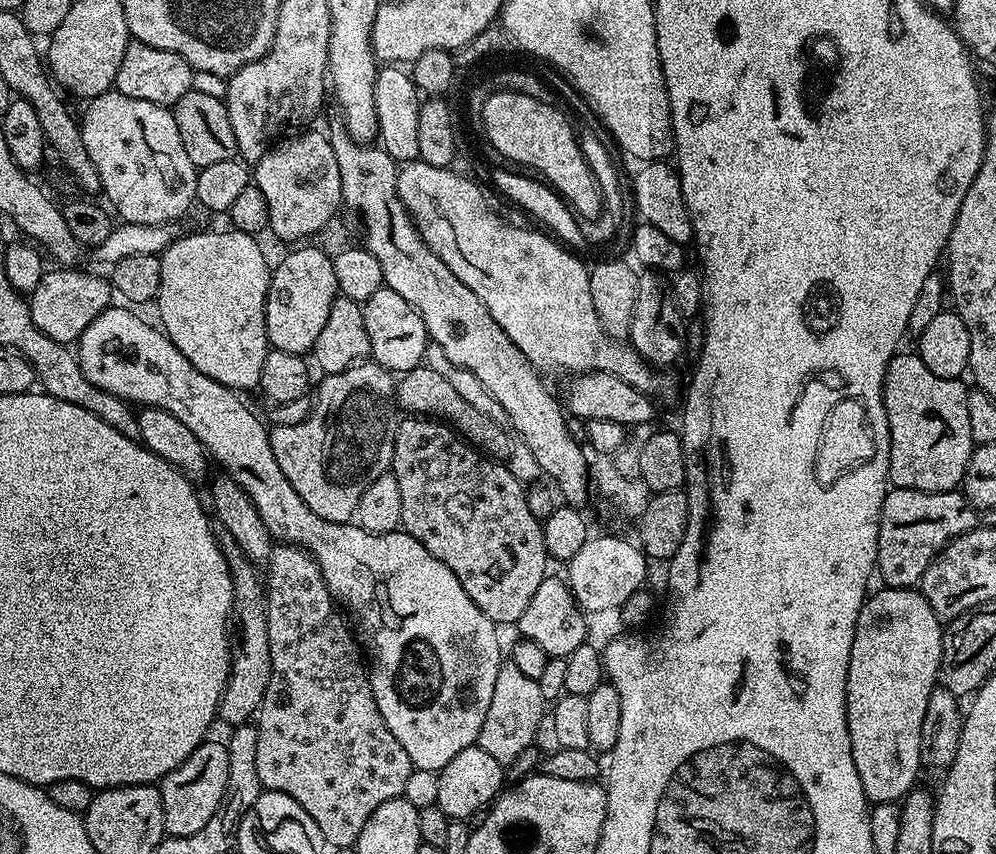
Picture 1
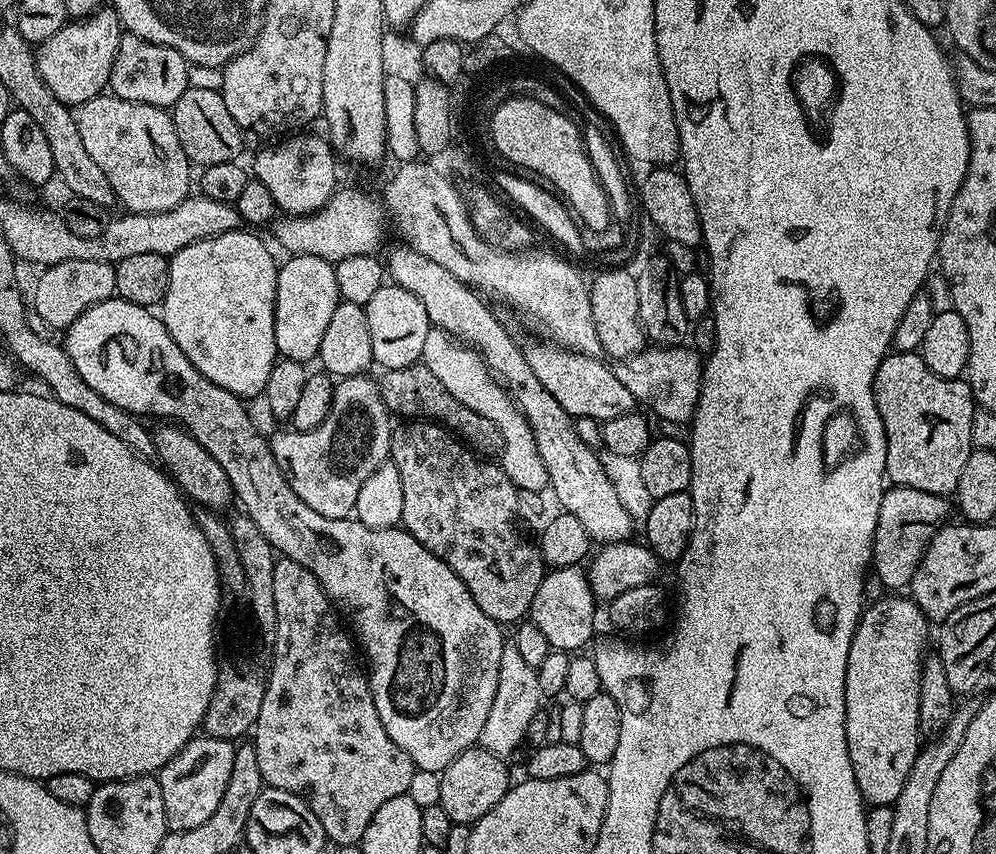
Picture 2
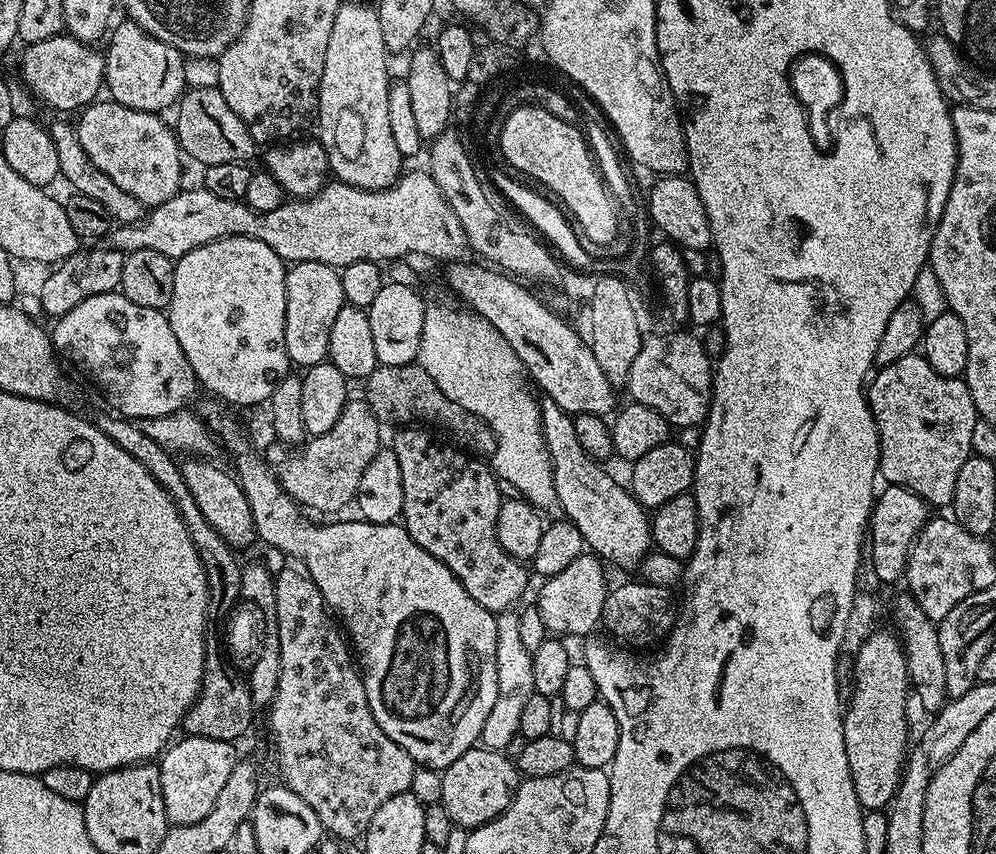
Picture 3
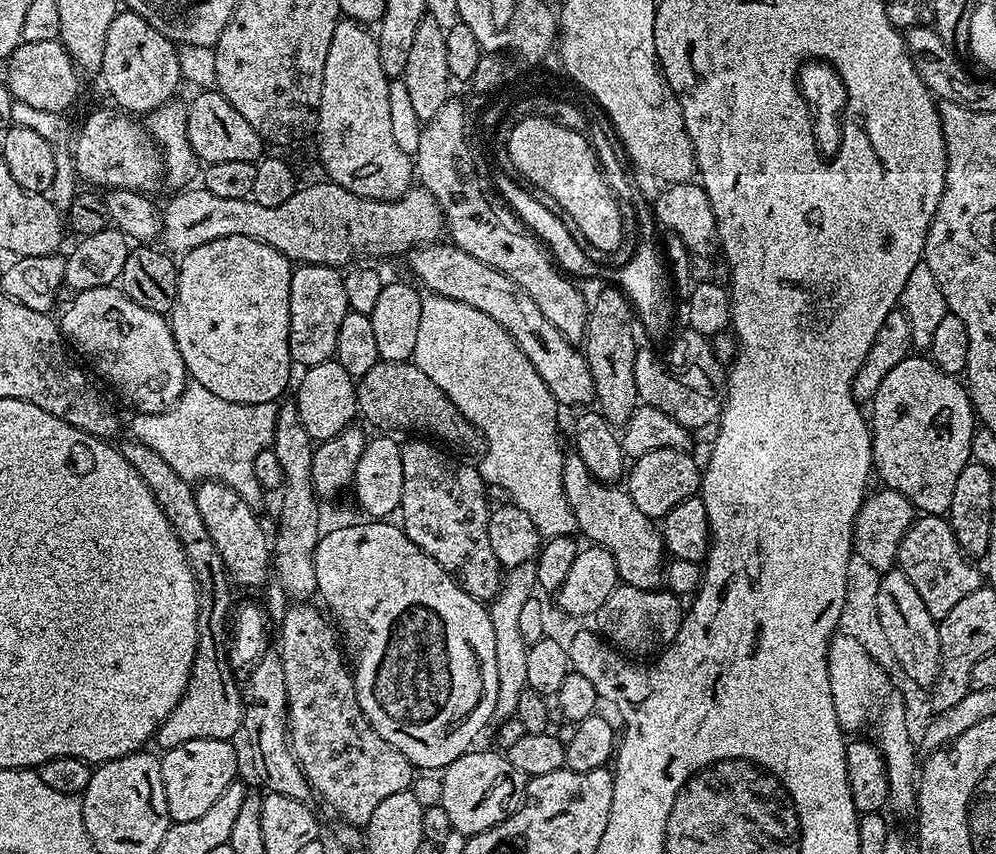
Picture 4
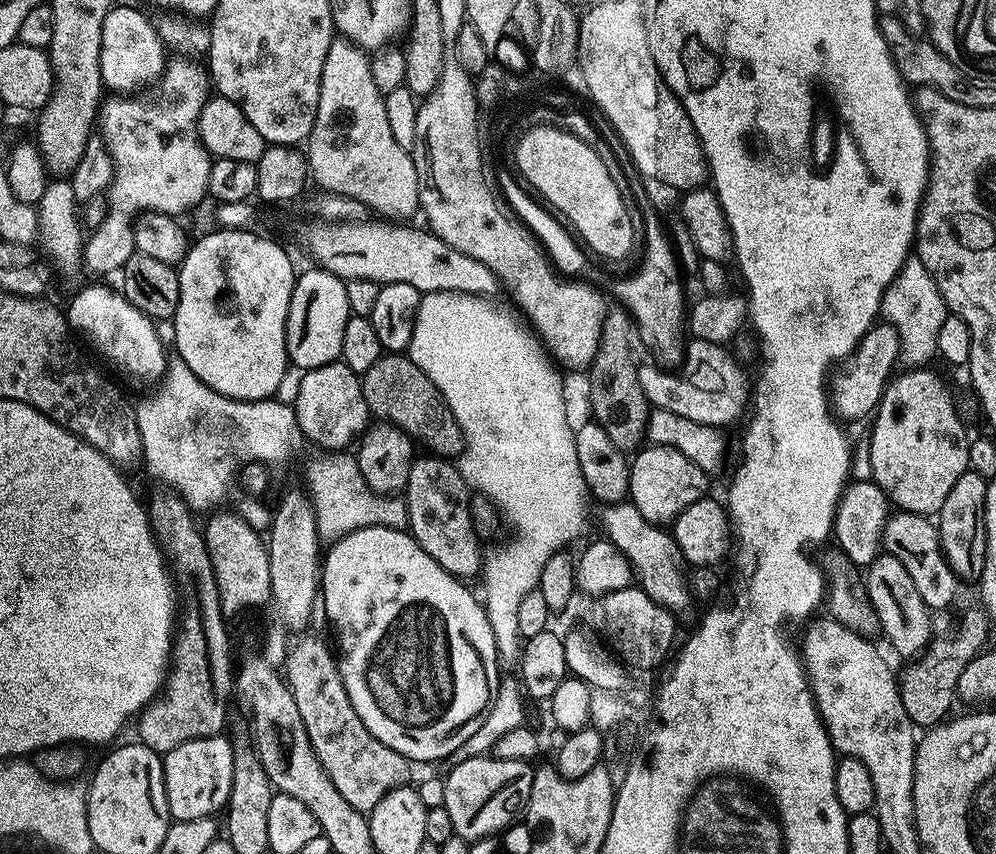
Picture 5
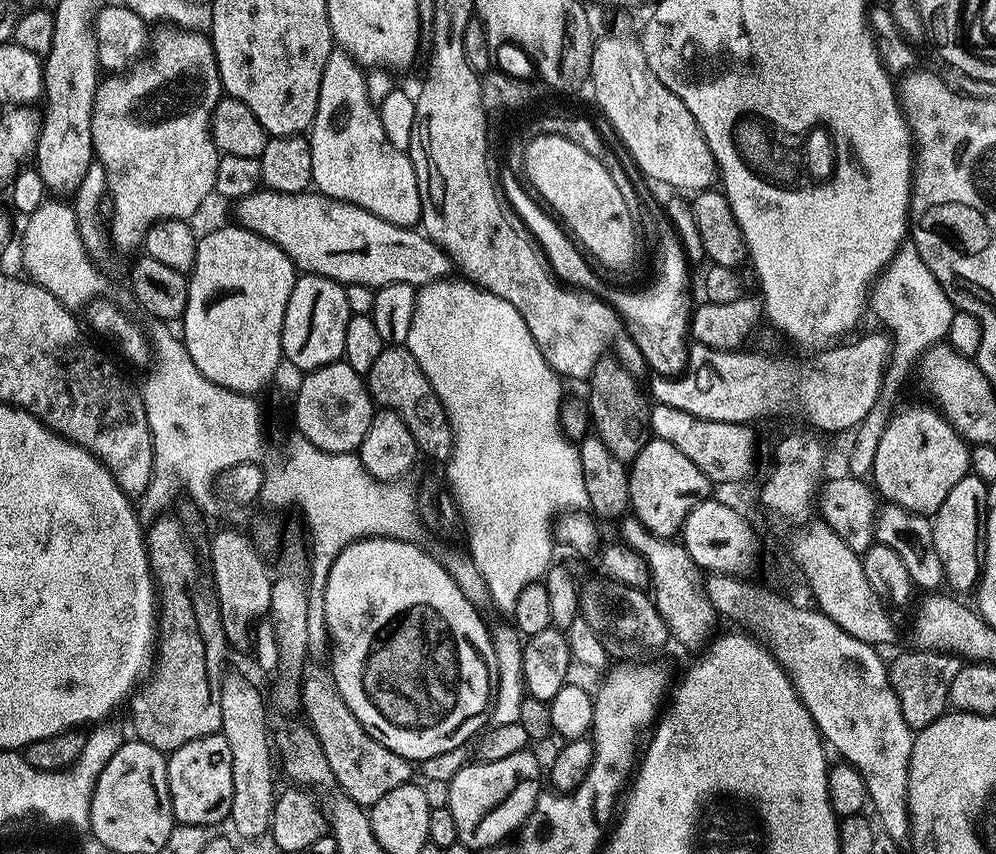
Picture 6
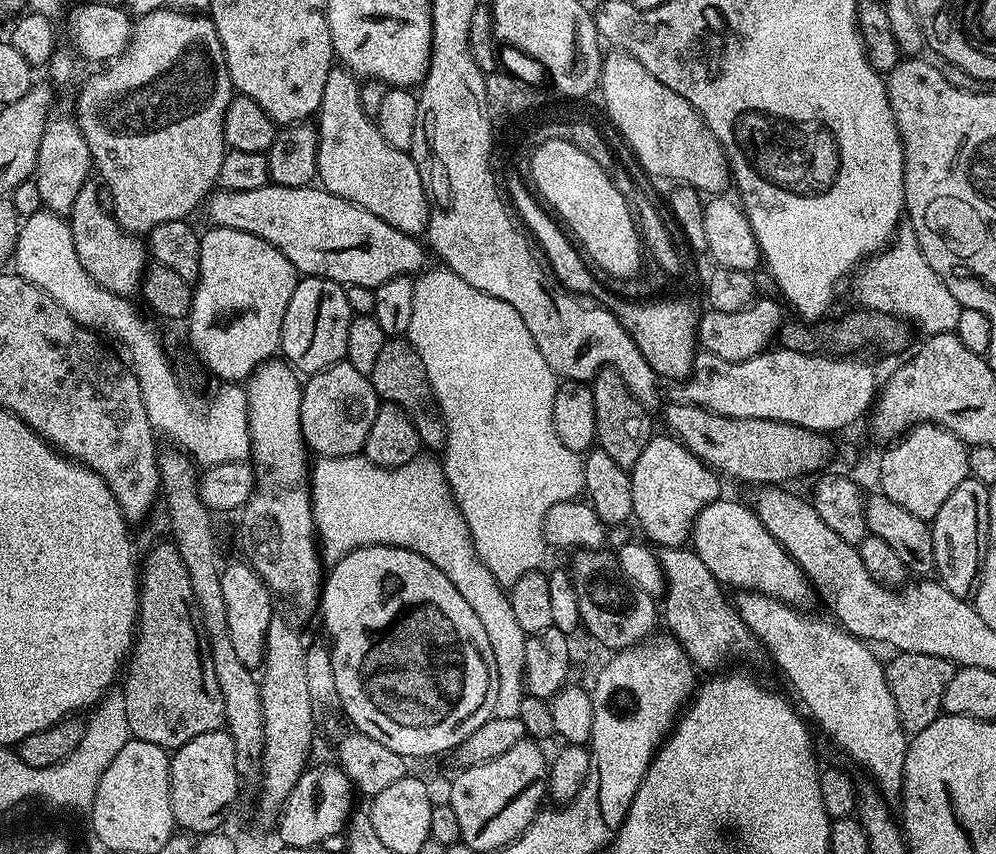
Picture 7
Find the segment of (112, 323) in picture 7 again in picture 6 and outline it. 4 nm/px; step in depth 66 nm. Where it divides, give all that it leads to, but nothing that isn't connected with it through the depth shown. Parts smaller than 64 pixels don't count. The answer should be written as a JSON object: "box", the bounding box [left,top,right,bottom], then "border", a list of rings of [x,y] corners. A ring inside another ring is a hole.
{"box":[22,198,106,310],"border":[[[56,198],[45,200],[27,217],[22,236],[22,264],[33,283],[54,294],[66,307],[78,310],[96,298],[106,280],[88,258],[75,209],[69,203],[52,199]]]}

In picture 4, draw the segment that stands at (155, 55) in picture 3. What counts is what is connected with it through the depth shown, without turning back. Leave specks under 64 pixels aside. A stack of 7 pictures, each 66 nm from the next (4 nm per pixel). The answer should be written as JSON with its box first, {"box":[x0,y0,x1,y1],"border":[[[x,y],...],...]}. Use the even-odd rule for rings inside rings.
{"box":[99,11,182,114],"border":[[[117,11],[114,22],[110,22],[110,30],[106,30],[106,50],[99,70],[112,95],[111,103],[129,114],[147,114],[169,103],[175,97],[172,95],[176,87],[182,84],[176,50],[177,45],[154,30],[154,26],[150,26],[137,12]]]}

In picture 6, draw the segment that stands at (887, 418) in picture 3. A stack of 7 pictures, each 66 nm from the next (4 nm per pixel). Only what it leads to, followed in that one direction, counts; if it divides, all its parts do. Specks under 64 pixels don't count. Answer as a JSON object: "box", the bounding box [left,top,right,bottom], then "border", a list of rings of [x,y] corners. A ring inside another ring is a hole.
{"box":[870,404,970,517],"border":[[[908,404],[905,408],[899,408],[893,411],[888,425],[882,431],[882,438],[878,441],[878,450],[874,455],[870,480],[875,491],[887,503],[897,504],[899,508],[905,508],[907,512],[931,517],[940,509],[942,502],[946,502],[946,494],[950,494],[950,490],[954,490],[954,486],[958,486],[958,482],[962,482],[962,478],[969,475],[970,448],[944,412],[935,407],[927,408],[924,404]]]}

